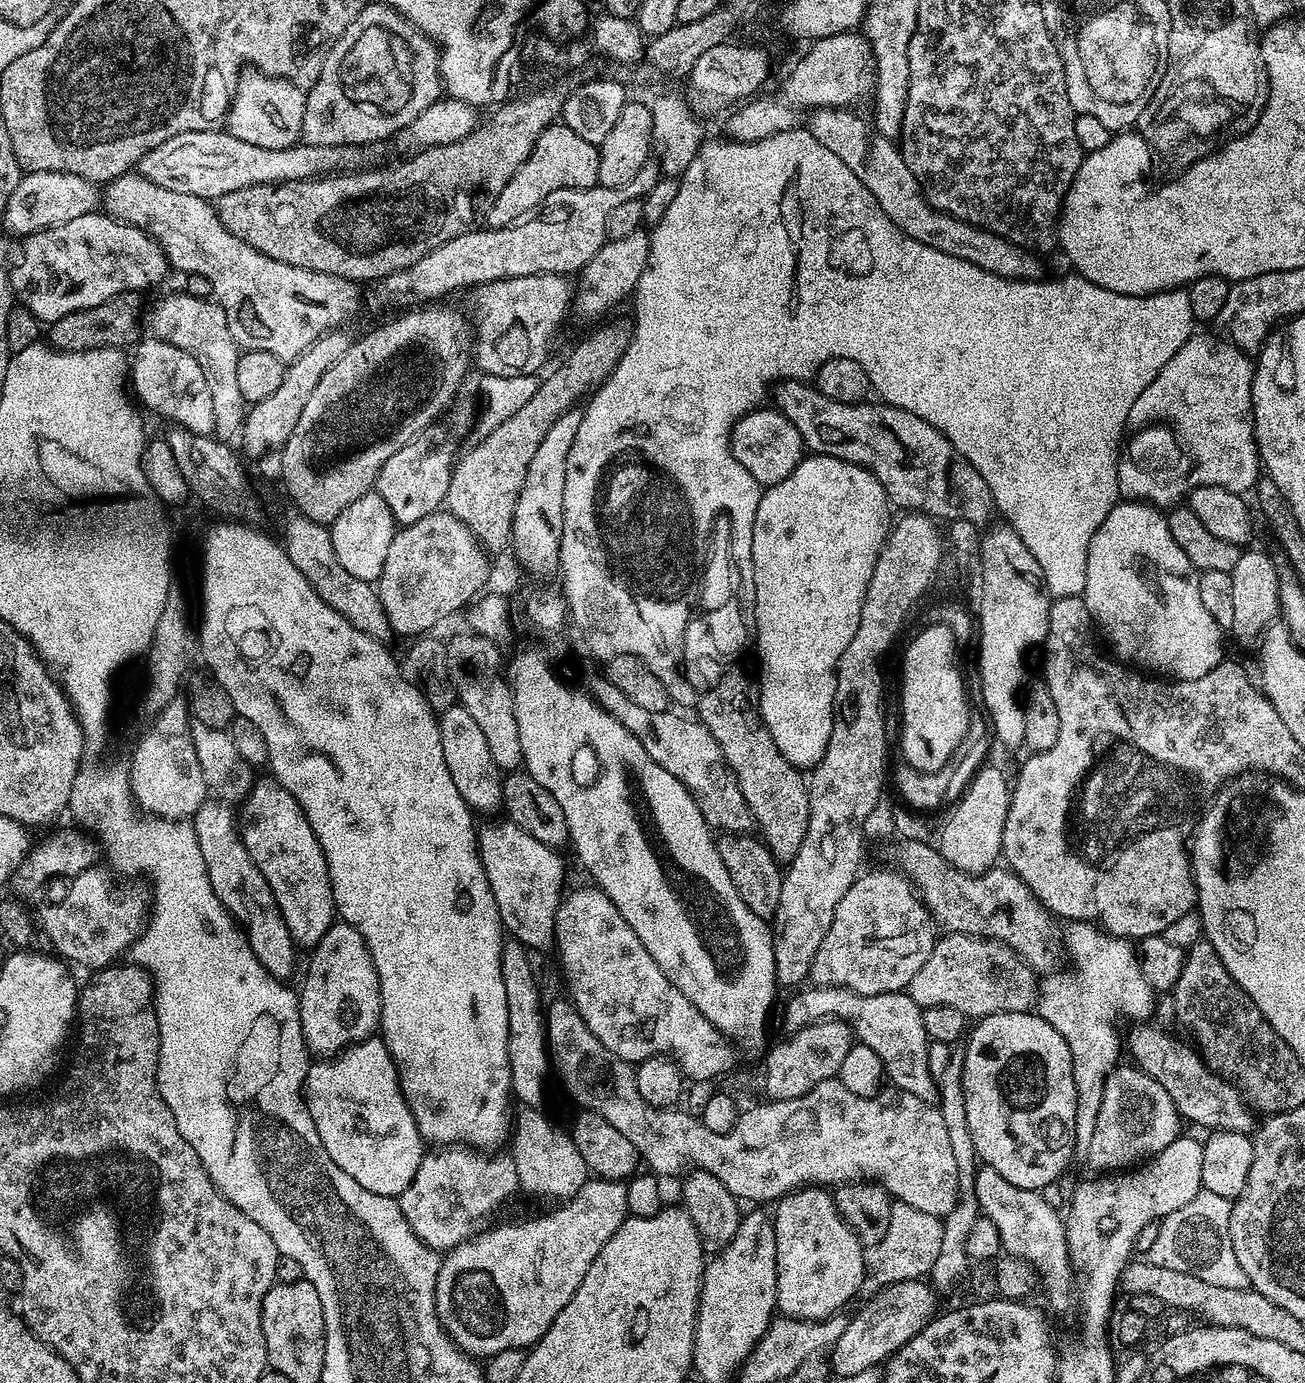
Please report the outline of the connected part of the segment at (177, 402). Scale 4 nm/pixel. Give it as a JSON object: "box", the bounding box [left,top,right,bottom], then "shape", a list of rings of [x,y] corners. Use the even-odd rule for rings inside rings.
{"box":[130,339,214,436],"shape":[[[141,339],[135,345],[136,353],[130,356],[130,388],[152,412],[165,416],[177,428],[185,428],[199,436],[214,433],[214,405],[206,386],[202,366],[178,346],[168,340]],[[140,344],[140,345],[139,345]]]}

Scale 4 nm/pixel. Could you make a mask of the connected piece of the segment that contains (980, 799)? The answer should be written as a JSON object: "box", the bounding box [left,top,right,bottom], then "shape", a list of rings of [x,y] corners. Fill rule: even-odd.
{"box":[938,766,1012,876],"shape":[[[982,766],[972,777],[971,784],[964,789],[963,796],[951,805],[948,821],[940,828],[938,847],[942,858],[971,876],[989,872],[997,867],[1002,856],[1002,830],[1006,826],[1006,814],[1012,801],[1010,780],[1000,768]]]}

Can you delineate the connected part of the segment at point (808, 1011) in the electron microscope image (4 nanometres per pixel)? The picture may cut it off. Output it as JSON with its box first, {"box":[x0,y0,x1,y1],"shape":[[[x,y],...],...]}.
{"box":[784,986,940,1104],"shape":[[[804,986],[788,1000],[784,1008],[785,1033],[791,1034],[810,1026],[815,1020],[835,1018],[850,1024],[859,1043],[865,1044],[881,1059],[887,1083],[893,1088],[900,1088],[922,1102],[936,1104],[940,1098],[940,1085],[930,1074],[926,1059],[928,1035],[926,1026],[922,1026],[922,1009],[908,996],[907,991],[887,992],[863,996],[848,988],[821,988]]]}

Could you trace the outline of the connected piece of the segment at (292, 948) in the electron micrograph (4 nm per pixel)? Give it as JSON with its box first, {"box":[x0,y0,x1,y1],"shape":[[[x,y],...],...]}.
{"box":[190,802,298,981],"shape":[[[205,802],[190,818],[190,823],[196,835],[198,850],[202,850],[202,862],[206,862],[206,874],[210,878],[210,886],[214,886],[214,894],[218,894],[222,906],[226,906],[226,910],[232,915],[233,920],[243,928],[244,937],[250,942],[250,950],[254,950],[261,966],[276,980],[291,981],[292,971],[296,968],[298,946],[290,938],[290,930],[286,930],[282,910],[278,910],[278,902],[274,898],[262,870],[258,870],[258,866],[252,861],[242,842],[238,820],[233,809],[223,802]]]}

